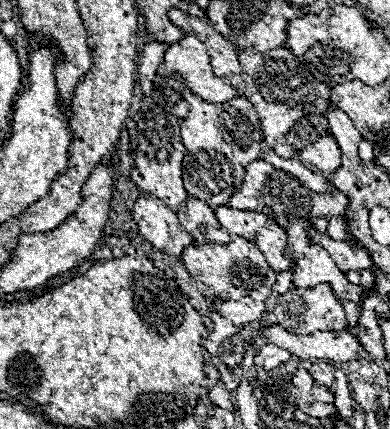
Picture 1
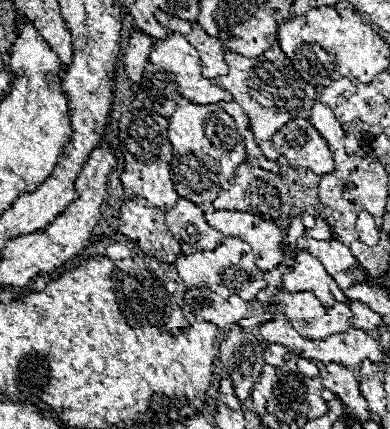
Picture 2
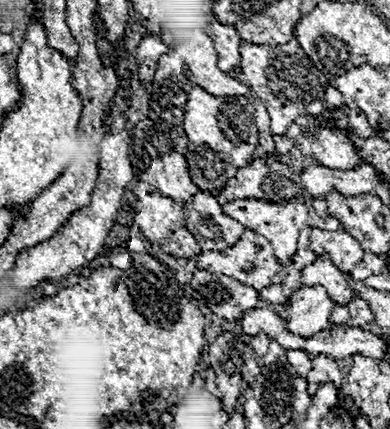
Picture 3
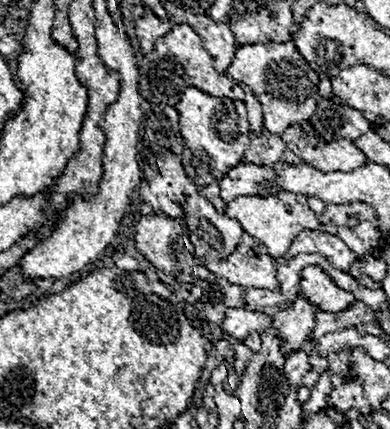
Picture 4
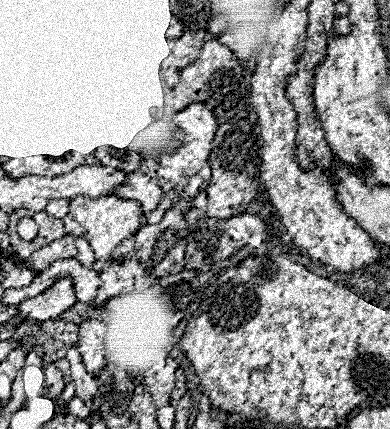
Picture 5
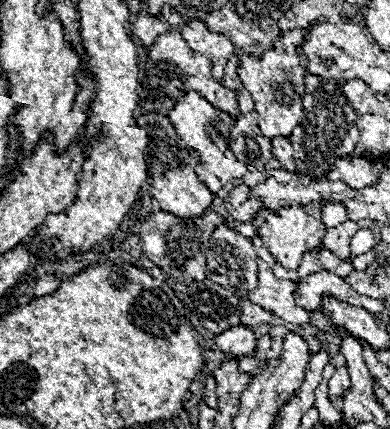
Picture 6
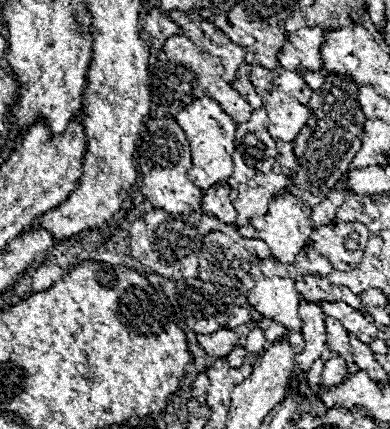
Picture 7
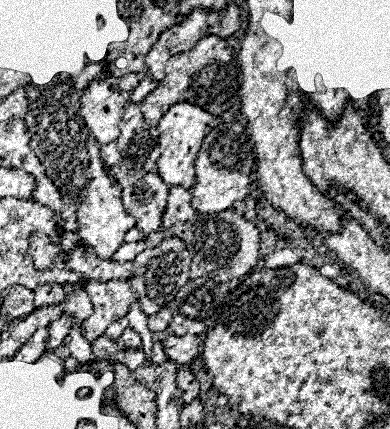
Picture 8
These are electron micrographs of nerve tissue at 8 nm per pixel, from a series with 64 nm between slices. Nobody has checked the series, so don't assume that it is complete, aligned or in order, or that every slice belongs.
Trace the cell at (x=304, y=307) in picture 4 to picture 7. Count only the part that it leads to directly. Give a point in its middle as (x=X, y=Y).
(x=251, y=402)

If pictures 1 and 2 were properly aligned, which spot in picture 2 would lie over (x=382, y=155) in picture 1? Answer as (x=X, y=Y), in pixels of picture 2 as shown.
(x=369, y=155)

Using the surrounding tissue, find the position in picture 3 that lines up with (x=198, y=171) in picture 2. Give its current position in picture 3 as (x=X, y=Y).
(x=213, y=162)

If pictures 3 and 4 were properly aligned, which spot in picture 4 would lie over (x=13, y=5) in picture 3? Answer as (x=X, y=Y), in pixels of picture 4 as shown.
(x=19, y=5)

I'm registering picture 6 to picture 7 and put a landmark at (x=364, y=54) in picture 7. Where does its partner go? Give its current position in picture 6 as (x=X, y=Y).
(x=355, y=52)

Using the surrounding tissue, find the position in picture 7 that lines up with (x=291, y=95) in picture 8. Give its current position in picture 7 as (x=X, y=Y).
(x=98, y=95)

